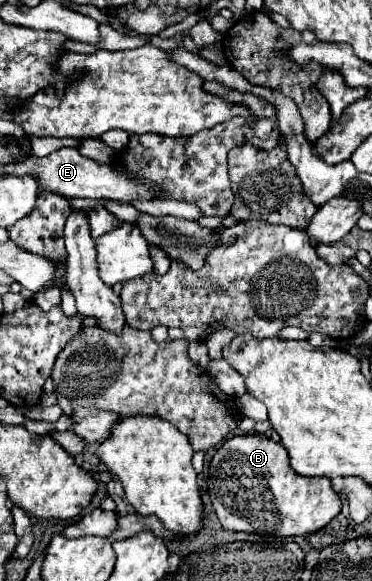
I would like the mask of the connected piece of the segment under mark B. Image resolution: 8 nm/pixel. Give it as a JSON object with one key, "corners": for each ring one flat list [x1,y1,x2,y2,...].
{"corners":[[261,434,235,436,215,452,207,490,217,518,231,532,281,538,313,534,341,512,341,500,327,478,299,476,289,464,287,450]]}

